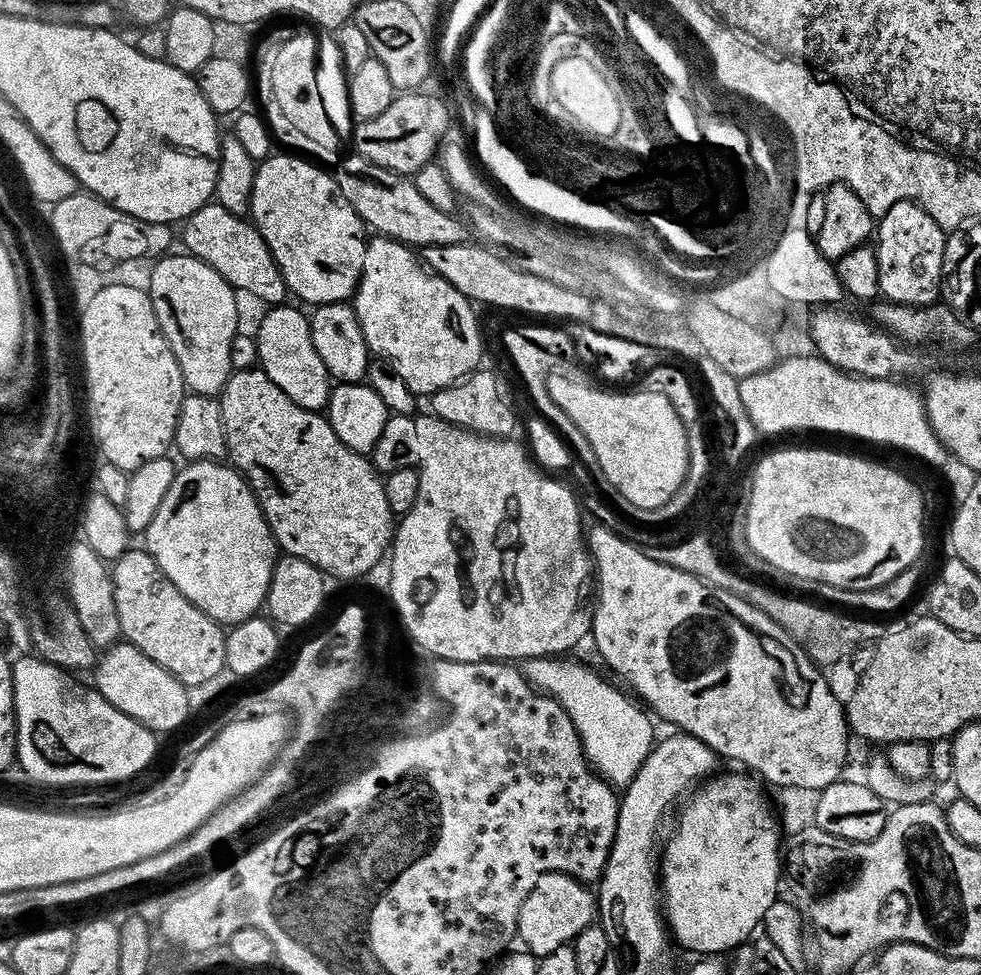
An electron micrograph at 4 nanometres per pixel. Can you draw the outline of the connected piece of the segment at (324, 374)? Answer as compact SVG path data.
M285 302L269 307L262 318L255 337L258 367L282 394L286 394L286 398L290 398L290 402L294 402L294 406L323 413L328 407L334 381L326 370L326 362L322 362L318 350L314 350L309 317L290 305Z

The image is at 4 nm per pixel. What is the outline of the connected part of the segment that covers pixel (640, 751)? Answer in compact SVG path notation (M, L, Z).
M542 656L525 660L522 671L529 684L554 697L570 714L584 743L584 754L588 757L589 765L609 784L627 786L652 751L653 717L623 687L615 688L586 665L564 659L568 658Z

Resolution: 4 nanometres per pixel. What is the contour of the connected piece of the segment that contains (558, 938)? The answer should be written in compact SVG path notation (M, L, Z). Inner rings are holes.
M547 872L538 878L524 900L522 909L523 947L537 958L548 958L559 950L563 944L570 945L588 927L595 925L597 897L593 889L565 872Z

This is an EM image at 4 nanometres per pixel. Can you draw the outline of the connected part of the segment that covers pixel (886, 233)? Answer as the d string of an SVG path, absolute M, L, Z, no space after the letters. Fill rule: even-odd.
M901 202L886 213L885 216L879 217L878 227L874 232L875 239L880 239L874 245L876 253L876 265L880 273L878 274L878 282L880 283L880 296L893 304L936 304L938 297L941 295L942 277L945 275L944 257L946 255L946 247L944 248L945 229L938 226L938 222L934 222L934 218L930 218L930 214L921 208L916 202Z

